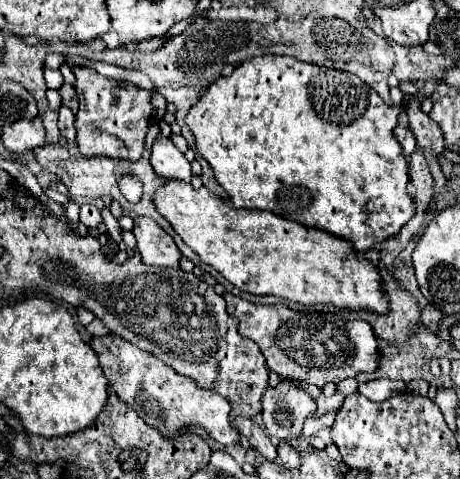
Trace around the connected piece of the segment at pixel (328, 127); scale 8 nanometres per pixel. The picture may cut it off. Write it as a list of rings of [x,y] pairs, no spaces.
[[[262,55],[262,57],[246,59],[244,63],[236,65],[232,75],[218,77],[204,91],[204,95],[198,99],[198,103],[192,107],[192,111],[188,111],[186,125],[194,133],[196,151],[210,163],[210,167],[214,169],[216,181],[224,187],[224,191],[228,193],[234,207],[272,211],[272,213],[276,213],[284,219],[292,219],[292,221],[304,223],[308,227],[318,227],[318,229],[328,231],[328,233],[332,233],[340,239],[346,239],[346,241],[354,243],[356,251],[366,251],[366,249],[374,247],[376,243],[382,243],[384,239],[396,235],[410,221],[410,217],[416,211],[414,201],[406,191],[408,163],[402,155],[400,143],[396,141],[396,137],[392,133],[392,129],[398,123],[398,115],[402,113],[402,109],[404,107],[386,105],[376,91],[372,91],[364,81],[360,81],[352,73],[344,73],[344,71],[338,71],[338,69],[328,69],[328,67],[320,67],[320,65],[312,65],[312,63],[302,63],[294,57]]]

